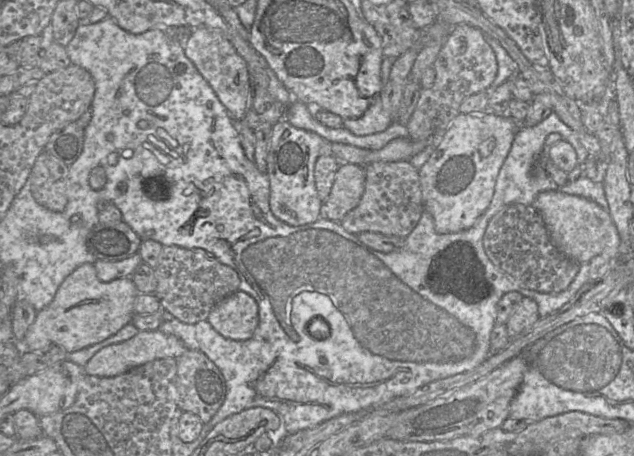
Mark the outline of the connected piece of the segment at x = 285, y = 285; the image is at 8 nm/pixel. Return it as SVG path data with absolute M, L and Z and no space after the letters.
M108 17L97 23L79 25L65 45L65 49L71 65L87 70L95 82L95 94L89 109L91 120L84 129L83 150L78 159L69 166L69 172L73 172L74 176L84 166L90 165L93 166L93 168L88 168L90 170L87 177L90 177L94 168L102 167L106 173L106 183L96 193L98 200L106 200L117 206L122 213L122 221L127 223L142 241L149 239L157 241L163 246L174 245L187 249L204 250L238 273L239 291L249 294L258 305L258 326L253 336L245 341L223 337L206 320L186 324L174 318L164 320L158 328L165 334L179 338L186 349L204 353L217 366L226 381L225 400L212 419L203 425L197 439L204 440L216 424L233 414L253 407L265 407L273 410L282 420L282 432L293 434L315 427L342 414L368 410L395 398L411 394L430 382L475 369L491 355L490 337L496 324L497 303L504 294L510 291L519 292L523 296L526 291L526 288L518 280L494 265L485 253L483 236L491 218L509 204L531 205L538 193L548 190L581 196L596 202L605 210L608 209L602 182L593 181L580 175L577 180L558 186L548 175L546 169L541 166L539 157L549 134L558 133L562 140L569 142L573 147L577 145L576 142L580 142L577 133L562 122L556 113L552 112L535 126L520 124L509 154L499 171L491 203L472 227L458 233L440 234L435 229L431 215L424 211L416 227L404 238L405 243L401 249L391 253L373 251L364 245L356 234L346 231L340 222L320 218L314 223L294 227L273 215L269 207L269 180L266 173L259 171L254 162L246 157L235 128L235 122L232 121L209 83L193 62L186 57L181 42L170 36L165 29L155 28L135 35L123 30L114 19Z

